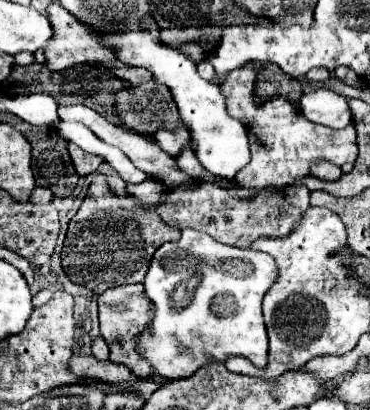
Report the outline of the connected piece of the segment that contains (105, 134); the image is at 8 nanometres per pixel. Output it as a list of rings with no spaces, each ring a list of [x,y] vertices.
[[[86,105],[58,107],[58,115],[60,115],[62,121],[80,121],[80,123],[84,123],[92,133],[96,133],[96,137],[100,137],[104,143],[114,145],[114,147],[118,147],[120,151],[124,151],[124,153],[130,157],[130,161],[132,161],[138,169],[146,171],[152,179],[160,179],[166,187],[174,189],[176,185],[192,185],[194,179],[190,179],[184,171],[180,171],[180,169],[176,167],[176,161],[174,161],[166,151],[162,151],[158,145],[146,141],[142,135],[136,135],[136,133],[132,133],[132,131],[124,131],[124,129],[112,125],[112,123],[106,121],[102,115],[98,115],[96,111],[92,111],[90,107],[86,107]]]

